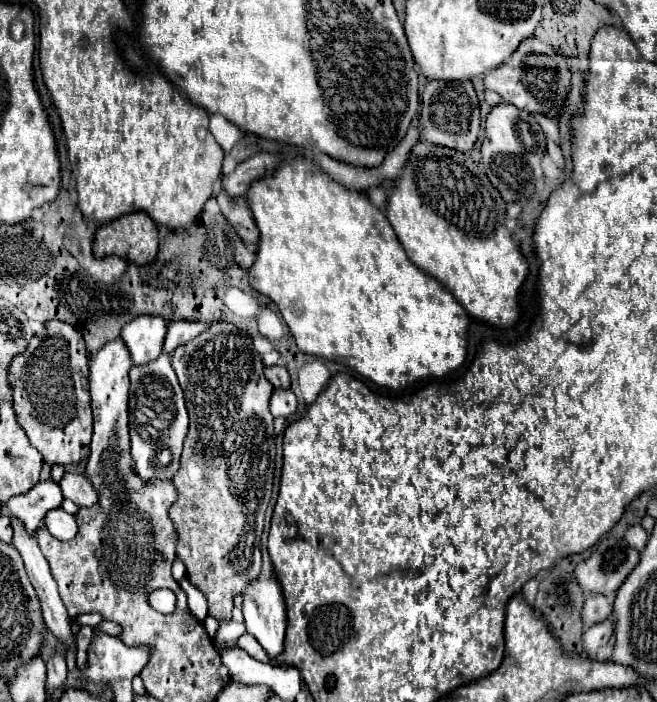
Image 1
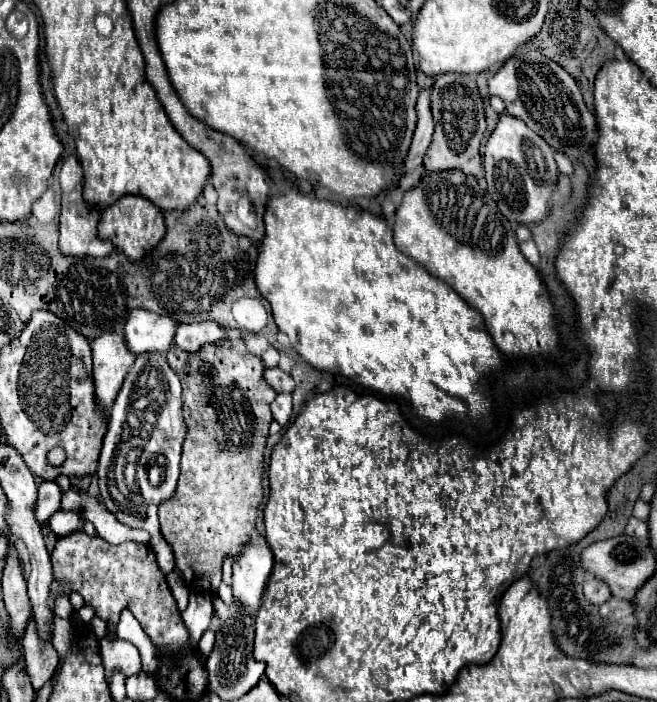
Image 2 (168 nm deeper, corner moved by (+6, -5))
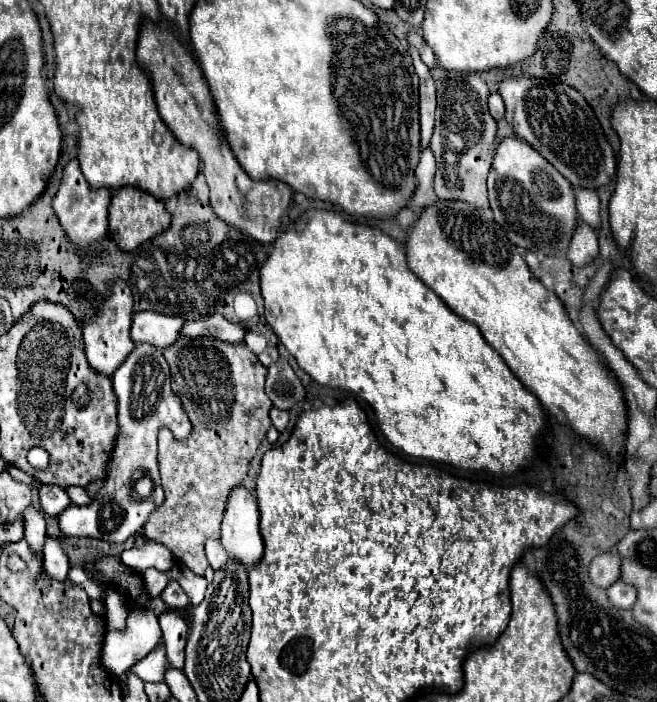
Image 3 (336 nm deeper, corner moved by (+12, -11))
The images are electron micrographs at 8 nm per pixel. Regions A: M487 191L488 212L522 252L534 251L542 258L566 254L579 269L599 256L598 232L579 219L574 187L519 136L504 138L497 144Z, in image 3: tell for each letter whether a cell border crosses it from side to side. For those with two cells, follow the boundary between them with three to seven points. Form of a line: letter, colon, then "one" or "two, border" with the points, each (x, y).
A: two, border (579, 219), (573, 236), (566, 253)

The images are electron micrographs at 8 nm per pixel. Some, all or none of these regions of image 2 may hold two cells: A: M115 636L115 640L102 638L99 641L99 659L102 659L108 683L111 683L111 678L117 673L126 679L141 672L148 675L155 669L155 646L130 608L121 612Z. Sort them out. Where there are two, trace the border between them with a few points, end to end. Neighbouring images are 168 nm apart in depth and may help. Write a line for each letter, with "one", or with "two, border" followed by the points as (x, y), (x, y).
A: two, border (116, 639), (129, 640), (137, 647), (140, 653), (141, 671)

